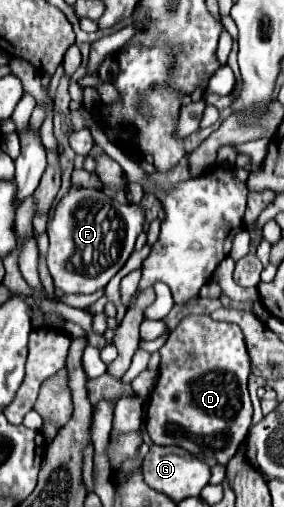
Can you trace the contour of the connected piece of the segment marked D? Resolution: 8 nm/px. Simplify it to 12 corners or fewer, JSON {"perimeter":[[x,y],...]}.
{"perimeter":[[184,316],[150,440],[226,466],[252,422],[238,324]]}

